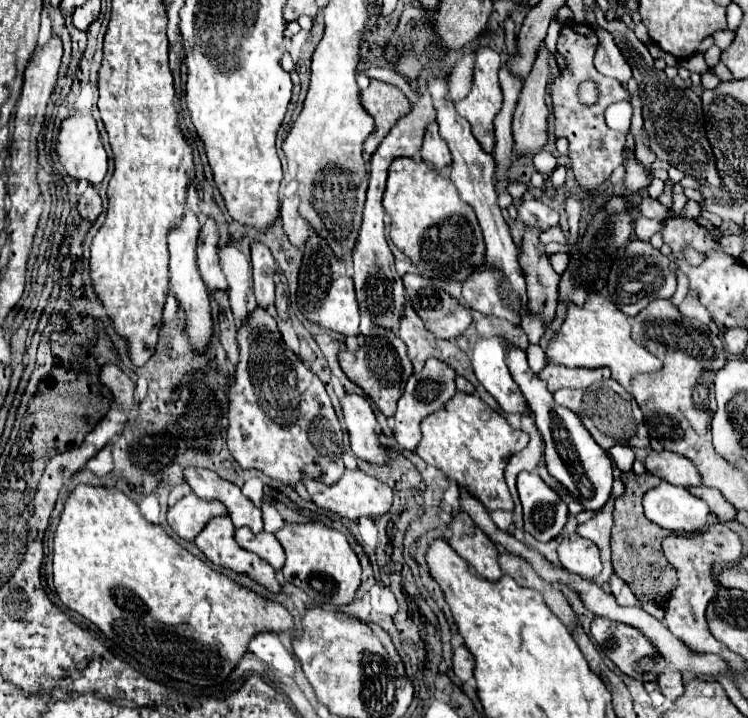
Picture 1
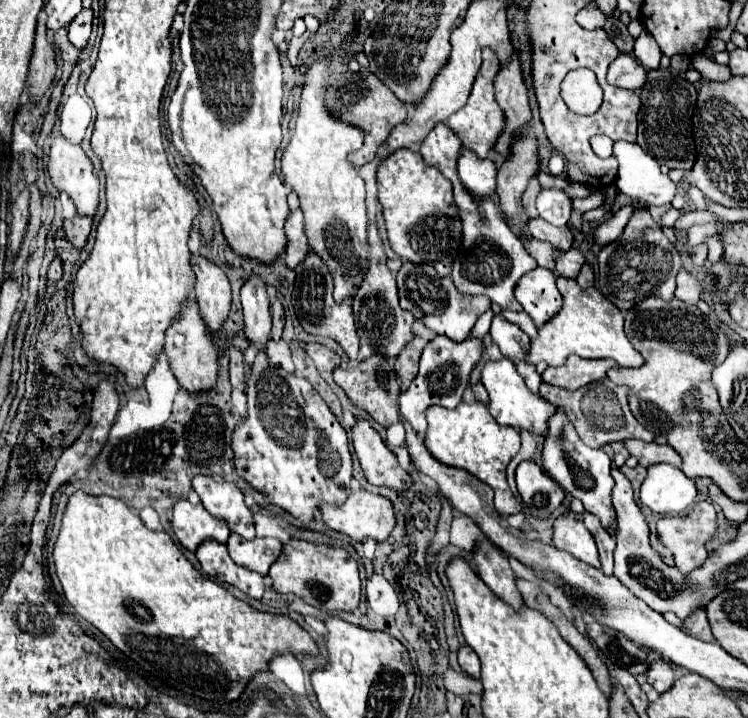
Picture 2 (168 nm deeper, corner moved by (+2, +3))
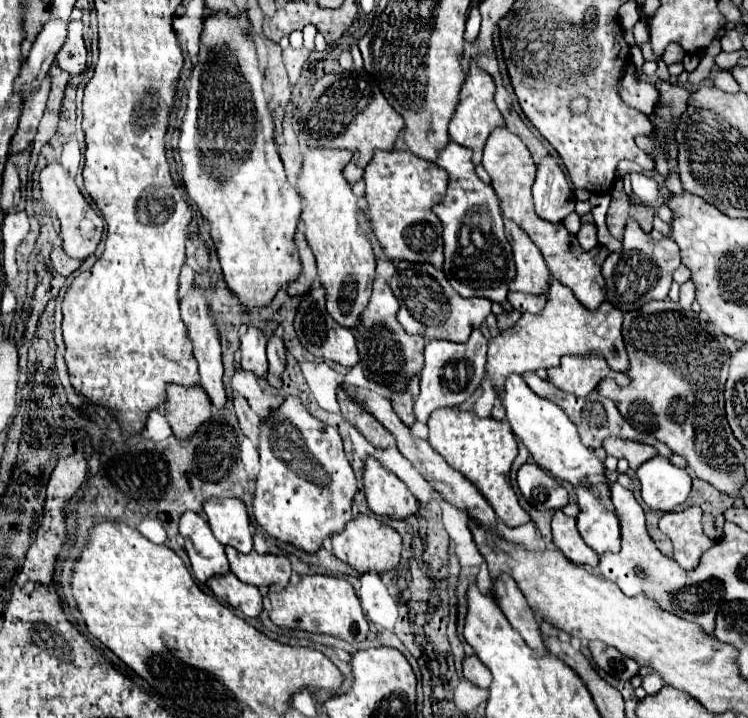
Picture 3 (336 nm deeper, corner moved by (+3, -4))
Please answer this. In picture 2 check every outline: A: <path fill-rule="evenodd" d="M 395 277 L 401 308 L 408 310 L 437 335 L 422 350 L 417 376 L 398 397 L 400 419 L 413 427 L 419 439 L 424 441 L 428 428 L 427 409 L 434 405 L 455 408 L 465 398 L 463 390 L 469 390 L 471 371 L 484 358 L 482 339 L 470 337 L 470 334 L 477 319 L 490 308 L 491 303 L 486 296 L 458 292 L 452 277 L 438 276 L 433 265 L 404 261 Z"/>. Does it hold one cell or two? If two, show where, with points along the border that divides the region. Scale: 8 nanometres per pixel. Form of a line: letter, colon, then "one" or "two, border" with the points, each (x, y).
A: two, border (437, 335), (446, 335), (455, 341), (462, 341), (469, 337)

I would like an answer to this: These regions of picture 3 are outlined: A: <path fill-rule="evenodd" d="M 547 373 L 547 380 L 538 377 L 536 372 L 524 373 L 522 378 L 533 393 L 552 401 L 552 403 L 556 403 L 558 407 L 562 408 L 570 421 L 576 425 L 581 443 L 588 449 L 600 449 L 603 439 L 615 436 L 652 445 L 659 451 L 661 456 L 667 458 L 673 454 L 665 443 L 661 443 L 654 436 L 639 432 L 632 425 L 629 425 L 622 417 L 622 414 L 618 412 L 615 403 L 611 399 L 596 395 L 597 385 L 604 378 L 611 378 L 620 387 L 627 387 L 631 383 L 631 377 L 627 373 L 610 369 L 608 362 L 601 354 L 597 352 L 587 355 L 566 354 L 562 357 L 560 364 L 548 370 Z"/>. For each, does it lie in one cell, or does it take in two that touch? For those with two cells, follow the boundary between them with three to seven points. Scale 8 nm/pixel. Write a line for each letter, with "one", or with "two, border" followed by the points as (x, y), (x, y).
A: two, border (546, 380), (566, 392), (572, 392), (579, 396), (595, 393)

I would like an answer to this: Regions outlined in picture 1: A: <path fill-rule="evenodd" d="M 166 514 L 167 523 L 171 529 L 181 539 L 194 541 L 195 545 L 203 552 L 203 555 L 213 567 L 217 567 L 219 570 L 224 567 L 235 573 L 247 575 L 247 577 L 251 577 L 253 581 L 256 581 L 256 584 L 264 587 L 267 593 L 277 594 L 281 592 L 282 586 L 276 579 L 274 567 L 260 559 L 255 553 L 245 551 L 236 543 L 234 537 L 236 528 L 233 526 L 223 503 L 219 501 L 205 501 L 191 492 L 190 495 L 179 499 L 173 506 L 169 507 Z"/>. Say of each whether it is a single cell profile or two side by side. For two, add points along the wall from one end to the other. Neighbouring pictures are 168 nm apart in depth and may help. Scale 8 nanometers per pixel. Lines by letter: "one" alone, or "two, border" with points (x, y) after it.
A: two, border (228, 514), (215, 516), (194, 540)

